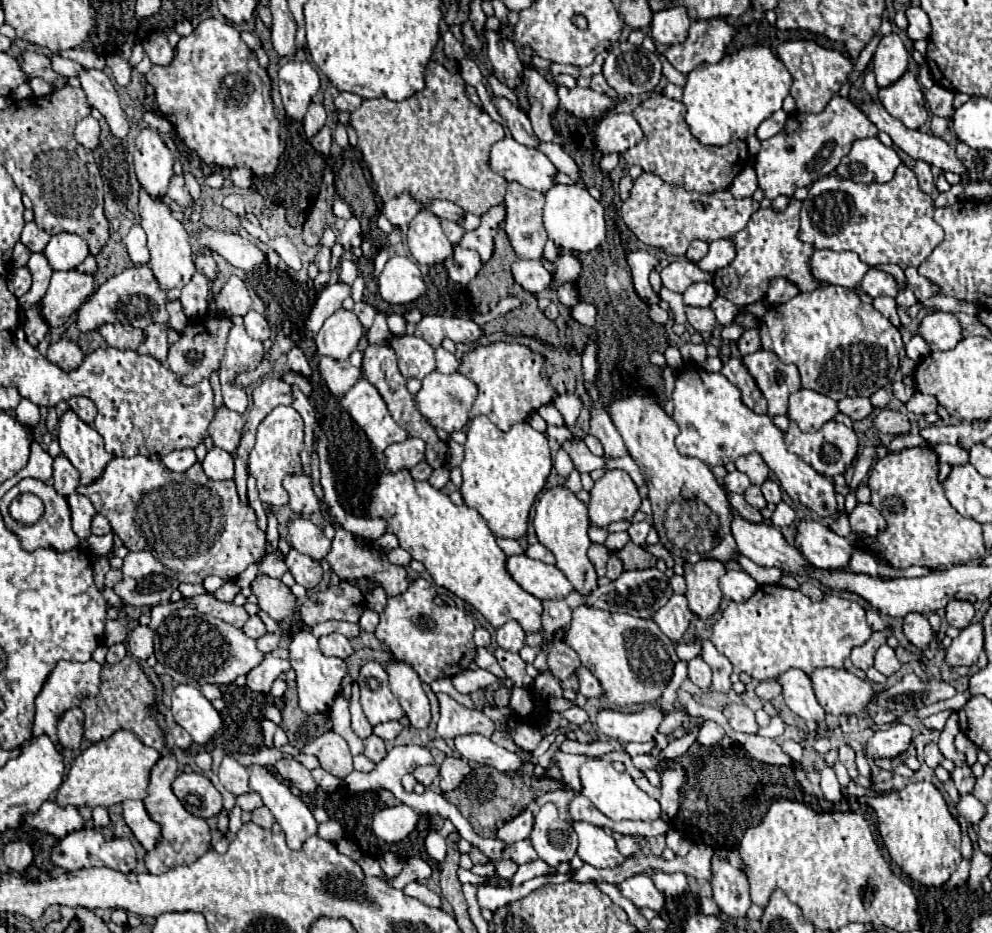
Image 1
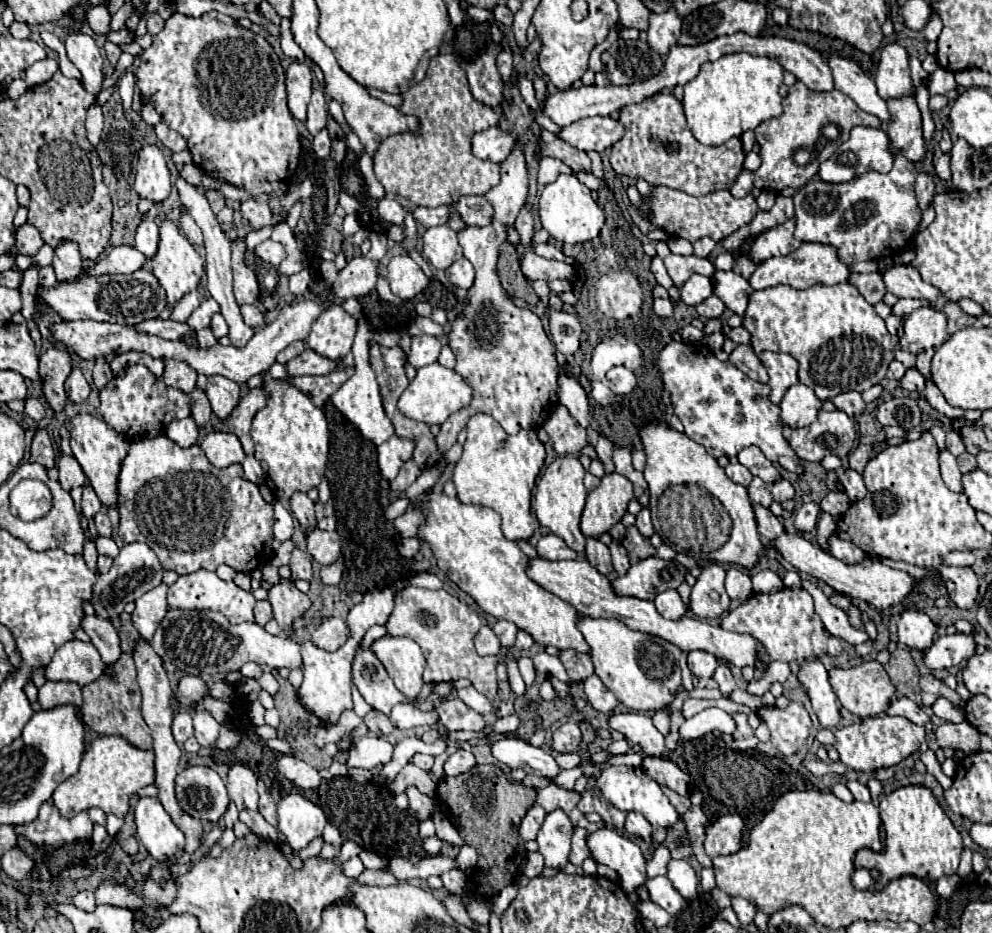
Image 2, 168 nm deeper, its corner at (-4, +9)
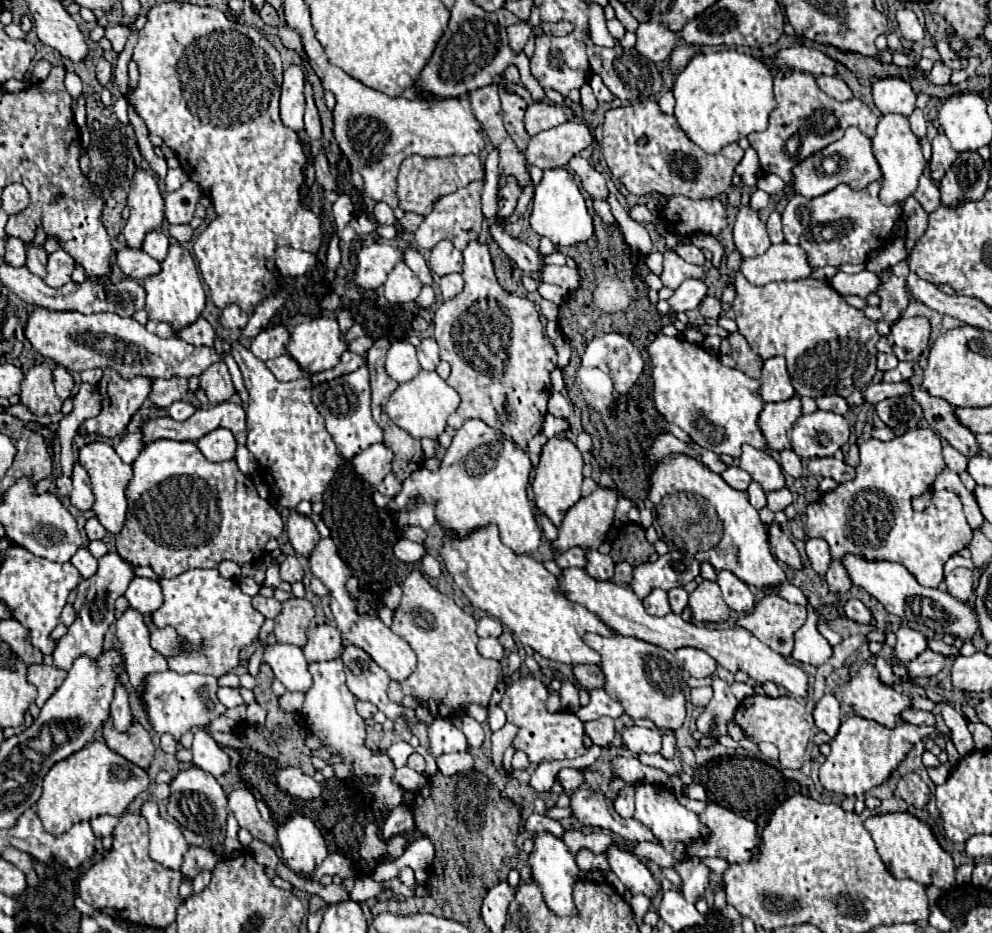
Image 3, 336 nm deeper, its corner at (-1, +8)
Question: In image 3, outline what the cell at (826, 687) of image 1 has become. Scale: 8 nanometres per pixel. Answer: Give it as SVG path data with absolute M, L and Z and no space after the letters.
M864 662L852 678L840 682L838 694L858 716L884 726L894 726L900 720L900 712L908 708L908 700L892 686L886 686L870 662Z

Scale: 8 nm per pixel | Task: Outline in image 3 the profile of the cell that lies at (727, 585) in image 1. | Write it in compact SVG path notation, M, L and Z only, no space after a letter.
M722 570L718 574L716 582L718 582L718 586L722 590L722 596L724 596L724 602L730 606L730 610L734 610L738 614L744 614L744 612L754 608L754 596L752 596L750 588L738 576L734 576L732 572Z

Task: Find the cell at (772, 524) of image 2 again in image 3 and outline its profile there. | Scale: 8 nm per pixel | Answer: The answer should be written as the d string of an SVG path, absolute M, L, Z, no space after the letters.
M772 522L768 526L768 542L770 542L772 554L780 562L784 562L784 564L788 564L792 568L802 566L802 560L800 560L800 554L796 550L796 546L790 542L790 538L782 538L782 530L780 530L780 526L776 522Z

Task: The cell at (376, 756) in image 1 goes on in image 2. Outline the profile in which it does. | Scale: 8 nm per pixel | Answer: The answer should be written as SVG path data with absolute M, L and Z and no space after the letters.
M369 711L369 713L365 715L365 725L367 725L369 731L375 733L375 735L387 735L387 733L393 731L391 721L389 721L387 715L383 715L381 711Z

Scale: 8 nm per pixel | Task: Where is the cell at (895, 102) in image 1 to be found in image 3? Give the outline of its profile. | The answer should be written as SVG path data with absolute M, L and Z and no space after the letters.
M882 114L878 128L876 128L876 136L872 138L872 152L880 164L882 180L884 180L882 190L880 190L880 200L884 200L884 204L894 204L896 200L906 200L916 190L918 178L928 164L922 154L920 140L910 128L908 116Z

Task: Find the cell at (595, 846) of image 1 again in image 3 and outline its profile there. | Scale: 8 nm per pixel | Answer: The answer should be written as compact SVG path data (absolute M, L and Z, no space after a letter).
M612 842L604 854L608 858L610 870L632 894L646 894L652 898L658 892L658 884L654 882L650 870L638 860L634 852L628 852L618 842Z

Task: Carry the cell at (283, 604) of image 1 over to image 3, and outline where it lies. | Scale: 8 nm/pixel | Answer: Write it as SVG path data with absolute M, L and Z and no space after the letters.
M290 596L286 602L282 602L280 614L274 618L274 634L278 642L284 644L306 644L306 628L310 620L314 618L314 608L306 598L294 598Z

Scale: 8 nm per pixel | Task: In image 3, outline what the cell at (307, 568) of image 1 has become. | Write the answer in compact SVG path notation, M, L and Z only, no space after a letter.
M286 556L284 562L280 564L280 578L294 584L294 582L300 582L302 576L304 576L304 570L302 570L298 558L296 556Z

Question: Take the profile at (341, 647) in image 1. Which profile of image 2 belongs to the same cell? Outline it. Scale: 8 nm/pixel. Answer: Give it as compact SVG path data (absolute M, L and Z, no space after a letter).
M325 619L311 633L311 641L323 651L337 651L349 637L349 629L343 619Z

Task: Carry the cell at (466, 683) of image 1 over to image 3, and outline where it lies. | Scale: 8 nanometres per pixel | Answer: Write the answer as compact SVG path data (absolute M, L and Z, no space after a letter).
M348 644L342 652L344 670L346 670L346 686L358 698L372 702L380 712L384 712L390 720L402 716L402 708L390 702L388 690L388 674L358 646Z

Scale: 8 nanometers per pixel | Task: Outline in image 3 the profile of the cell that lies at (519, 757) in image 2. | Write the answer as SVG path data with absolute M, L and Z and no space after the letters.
M562 768L562 770L556 774L556 778L558 778L560 784L566 788L566 792L568 792L568 788L578 788L578 786L582 786L582 782L584 782L582 772L580 772L580 770L572 770L572 768Z

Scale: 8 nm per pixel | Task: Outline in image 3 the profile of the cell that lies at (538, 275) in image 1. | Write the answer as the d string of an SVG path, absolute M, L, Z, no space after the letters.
M544 266L540 270L540 280L548 284L558 284L568 292L580 286L580 274L576 268L570 268L570 266Z

